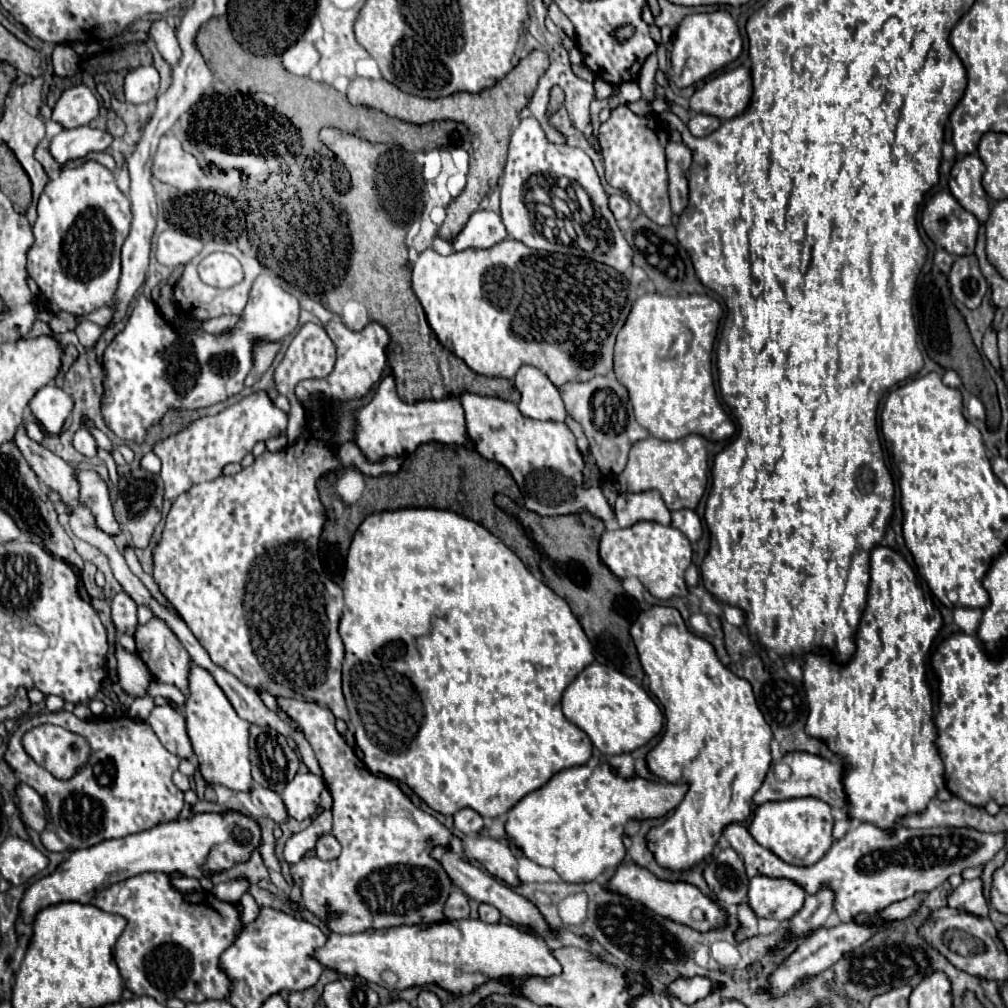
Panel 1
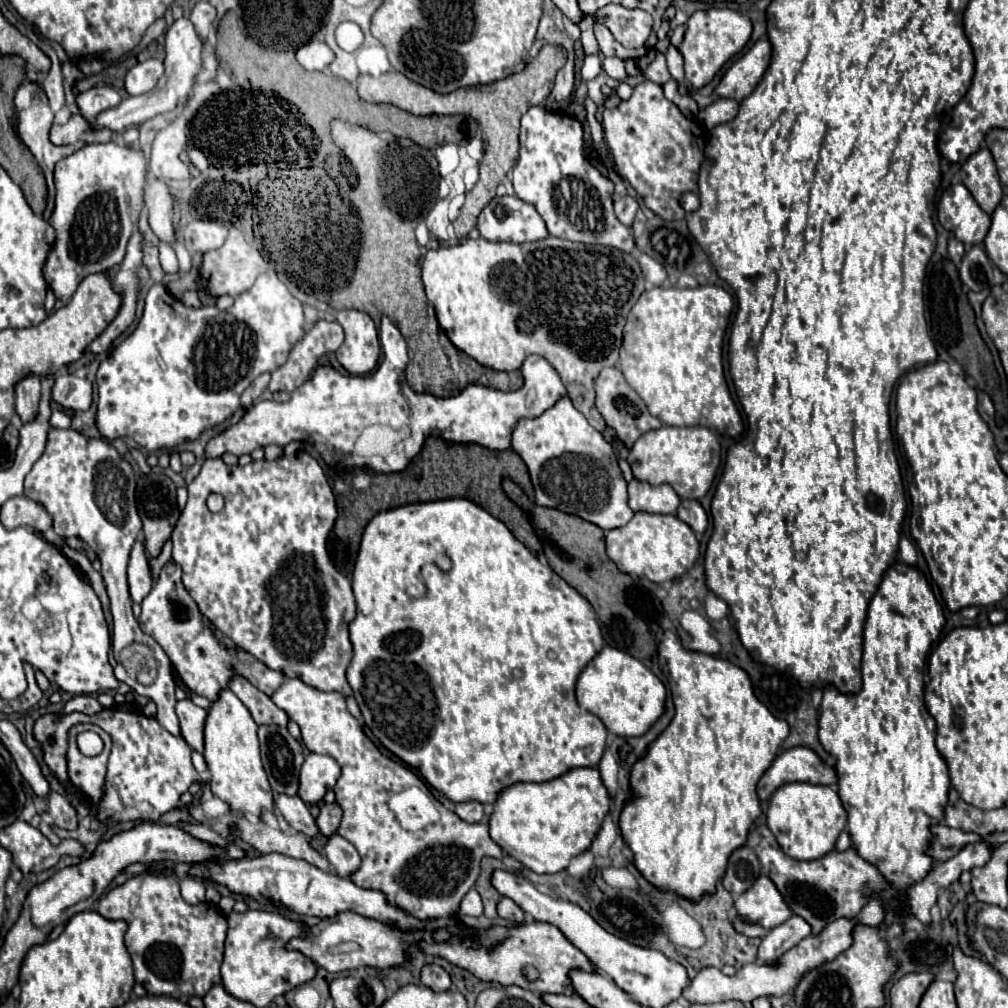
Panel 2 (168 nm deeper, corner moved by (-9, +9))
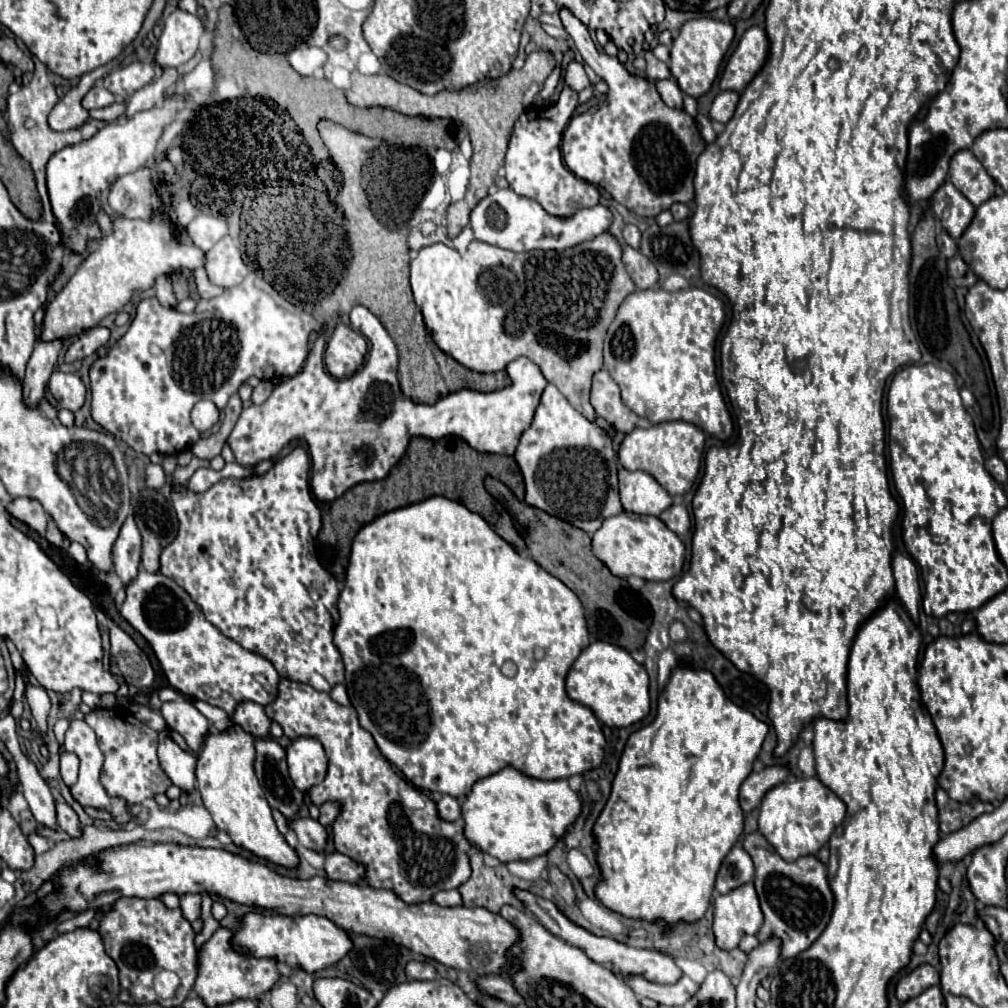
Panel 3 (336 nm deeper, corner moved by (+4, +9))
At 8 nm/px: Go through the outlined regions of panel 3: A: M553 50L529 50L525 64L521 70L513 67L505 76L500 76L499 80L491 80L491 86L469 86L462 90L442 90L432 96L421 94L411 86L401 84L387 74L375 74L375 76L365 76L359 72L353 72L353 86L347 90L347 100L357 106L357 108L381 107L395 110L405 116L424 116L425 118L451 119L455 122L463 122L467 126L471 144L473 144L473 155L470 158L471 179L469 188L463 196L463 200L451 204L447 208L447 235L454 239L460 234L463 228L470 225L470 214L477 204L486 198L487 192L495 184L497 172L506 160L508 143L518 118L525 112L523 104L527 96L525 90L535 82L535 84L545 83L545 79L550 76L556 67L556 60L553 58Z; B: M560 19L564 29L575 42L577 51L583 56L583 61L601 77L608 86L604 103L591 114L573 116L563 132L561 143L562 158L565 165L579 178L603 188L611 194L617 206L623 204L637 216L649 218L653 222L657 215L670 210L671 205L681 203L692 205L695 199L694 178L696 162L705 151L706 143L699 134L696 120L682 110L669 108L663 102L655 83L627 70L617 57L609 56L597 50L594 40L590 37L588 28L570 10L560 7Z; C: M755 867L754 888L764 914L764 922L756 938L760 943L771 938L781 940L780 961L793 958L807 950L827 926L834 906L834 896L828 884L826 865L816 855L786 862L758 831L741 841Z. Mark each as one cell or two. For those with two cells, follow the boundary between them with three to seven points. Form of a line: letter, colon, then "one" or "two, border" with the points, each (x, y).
A: one
B: one
C: one

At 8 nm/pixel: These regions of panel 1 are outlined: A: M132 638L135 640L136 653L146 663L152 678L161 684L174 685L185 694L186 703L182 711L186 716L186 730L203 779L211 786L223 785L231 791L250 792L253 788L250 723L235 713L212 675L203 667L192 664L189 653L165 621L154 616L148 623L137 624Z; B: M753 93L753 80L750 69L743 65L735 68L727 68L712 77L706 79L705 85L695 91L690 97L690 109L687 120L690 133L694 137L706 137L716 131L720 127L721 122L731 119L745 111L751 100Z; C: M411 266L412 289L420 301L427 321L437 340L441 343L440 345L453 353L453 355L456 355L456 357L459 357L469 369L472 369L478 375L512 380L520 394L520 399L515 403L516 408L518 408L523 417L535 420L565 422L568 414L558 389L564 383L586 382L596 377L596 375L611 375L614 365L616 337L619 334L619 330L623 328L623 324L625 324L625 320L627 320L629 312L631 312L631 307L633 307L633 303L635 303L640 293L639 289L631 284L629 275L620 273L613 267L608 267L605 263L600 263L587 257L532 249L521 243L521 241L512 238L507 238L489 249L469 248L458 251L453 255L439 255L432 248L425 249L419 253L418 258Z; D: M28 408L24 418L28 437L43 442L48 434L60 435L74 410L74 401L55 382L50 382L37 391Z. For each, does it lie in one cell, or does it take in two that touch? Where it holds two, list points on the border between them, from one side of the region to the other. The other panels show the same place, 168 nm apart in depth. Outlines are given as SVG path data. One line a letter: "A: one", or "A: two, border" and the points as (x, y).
A: two, border (192, 664), (188, 674), (189, 693), (187, 696)
B: two, border (692, 113), (712, 114), (721, 121)
C: two, border (512, 379), (524, 364), (530, 364), (536, 366), (558, 387)
D: two, border (29, 413), (38, 423), (48, 433)

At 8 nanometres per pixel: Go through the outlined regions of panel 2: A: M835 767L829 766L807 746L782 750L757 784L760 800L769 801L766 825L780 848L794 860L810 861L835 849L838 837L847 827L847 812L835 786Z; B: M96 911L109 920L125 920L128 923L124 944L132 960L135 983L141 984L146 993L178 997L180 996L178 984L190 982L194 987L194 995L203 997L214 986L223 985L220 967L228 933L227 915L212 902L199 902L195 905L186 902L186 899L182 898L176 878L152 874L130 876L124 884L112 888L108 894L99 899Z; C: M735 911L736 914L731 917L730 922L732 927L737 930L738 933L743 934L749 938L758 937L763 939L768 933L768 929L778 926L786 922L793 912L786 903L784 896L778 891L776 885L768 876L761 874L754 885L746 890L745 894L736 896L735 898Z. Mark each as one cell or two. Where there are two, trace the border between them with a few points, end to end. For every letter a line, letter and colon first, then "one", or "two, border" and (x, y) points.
A: two, border (834, 787), (805, 781), (783, 783), (771, 794), (769, 800)
B: one
C: two, border (736, 914), (746, 917), (767, 929)

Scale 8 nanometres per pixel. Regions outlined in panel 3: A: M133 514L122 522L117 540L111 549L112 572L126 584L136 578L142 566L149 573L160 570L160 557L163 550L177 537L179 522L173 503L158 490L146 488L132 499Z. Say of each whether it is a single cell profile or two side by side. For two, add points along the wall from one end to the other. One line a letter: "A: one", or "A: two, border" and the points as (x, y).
A: two, border (134, 513), (136, 526), (141, 536), (139, 562), (141, 565)

